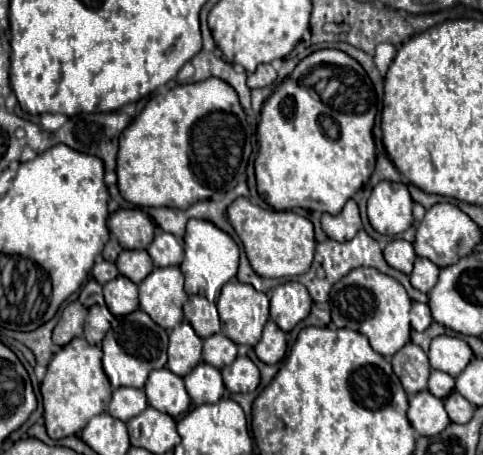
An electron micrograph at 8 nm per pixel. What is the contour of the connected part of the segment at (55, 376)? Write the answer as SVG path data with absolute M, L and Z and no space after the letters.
M84 337L72 339L52 357L40 393L44 403L46 431L52 439L62 439L82 431L94 415L108 409L112 397L110 381L102 369L102 349L98 345L90 345Z

